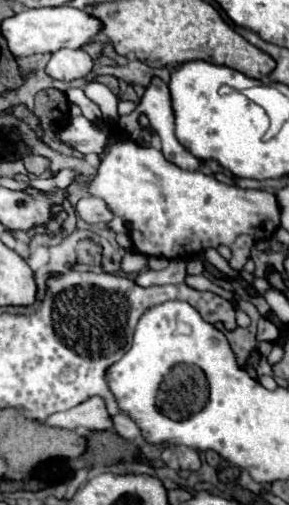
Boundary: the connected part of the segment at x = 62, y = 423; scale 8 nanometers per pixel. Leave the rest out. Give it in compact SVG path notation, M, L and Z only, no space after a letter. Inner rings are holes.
M90 397L88 401L80 403L70 411L50 415L48 419L44 419L44 423L64 429L78 429L78 431L102 431L114 427L112 415L108 413L102 397Z

